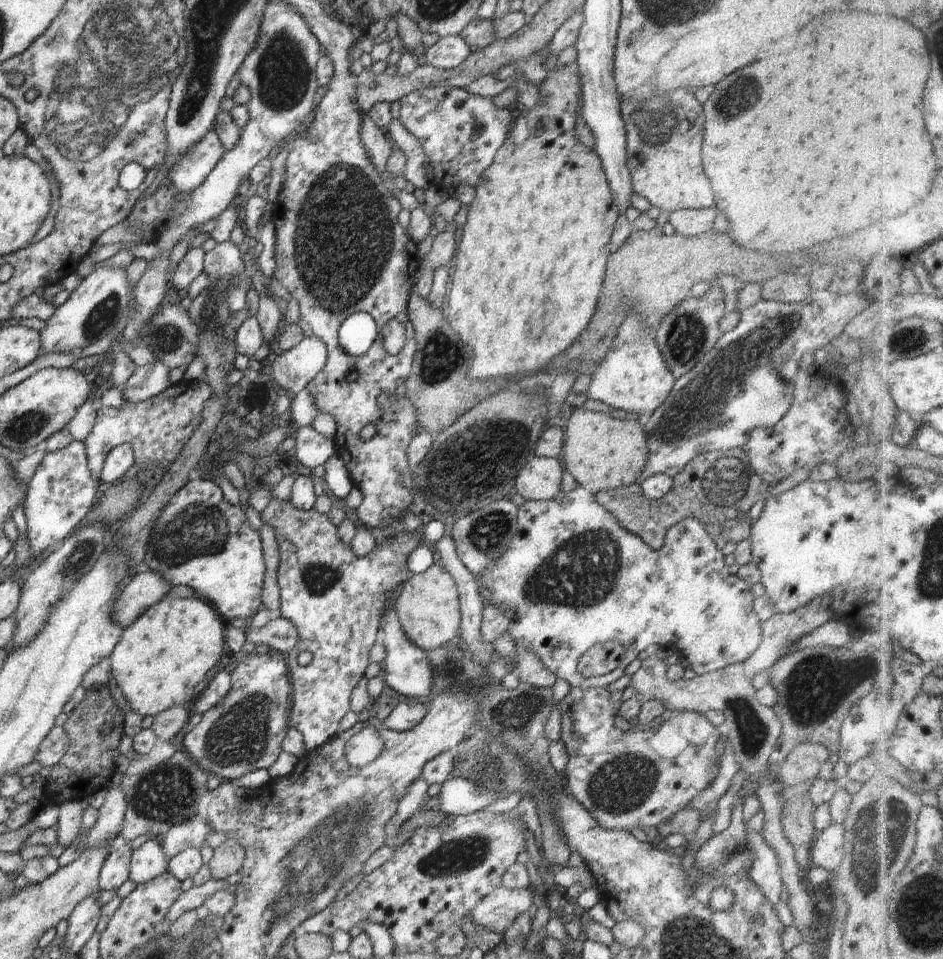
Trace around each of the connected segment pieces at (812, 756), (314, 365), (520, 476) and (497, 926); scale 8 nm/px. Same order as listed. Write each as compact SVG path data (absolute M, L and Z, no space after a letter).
M806 741L797 744L780 767L778 780L783 786L796 786L820 777L820 767L829 758L829 750L821 744Z
M304 337L294 348L282 354L273 354L272 358L264 365L269 372L274 385L280 390L292 390L299 393L308 383L320 374L327 361L327 346L316 337Z
M530 457L517 474L514 491L526 501L549 501L560 492L562 463L550 457Z
M500 886L482 898L469 916L478 926L504 933L522 912L530 910L532 899L531 888L510 890Z

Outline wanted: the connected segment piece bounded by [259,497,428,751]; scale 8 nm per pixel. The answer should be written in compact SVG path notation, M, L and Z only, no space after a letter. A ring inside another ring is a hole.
M274 497L259 515L264 524L274 528L280 553L277 568L280 607L276 614L292 622L299 634L295 649L288 653L286 659L292 687L289 726L302 733L304 744L311 751L336 736L339 722L351 710L352 689L365 676L365 670L371 663L370 649L379 641L383 606L388 600L396 600L401 584L411 576L406 559L412 549L416 545L428 544L422 534L426 519L423 518L424 523L419 530L409 533L400 528L394 539L384 540L365 557L357 557L351 545L344 544L337 537L337 526L330 522L328 515L320 514L315 508L303 511L290 501ZM300 652L312 654L312 660L306 666L300 666L297 661Z

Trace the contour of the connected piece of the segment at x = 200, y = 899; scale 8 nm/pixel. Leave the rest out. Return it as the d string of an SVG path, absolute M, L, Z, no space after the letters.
M212 878L199 887L192 887L187 892L181 892L180 896L174 901L174 904L172 904L166 913L168 924L175 921L184 913L194 911L199 906L204 905L215 892L226 891L228 887L229 884L226 879Z

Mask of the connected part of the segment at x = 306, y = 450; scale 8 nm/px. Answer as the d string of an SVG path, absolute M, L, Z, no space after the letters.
M312 425L296 428L294 431L296 444L291 456L296 467L307 472L316 466L322 466L323 462L335 454L335 442L333 439L322 436L314 430Z

